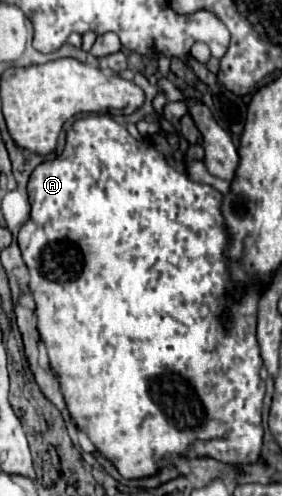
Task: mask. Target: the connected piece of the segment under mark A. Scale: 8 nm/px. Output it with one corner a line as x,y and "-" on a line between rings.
89,114
73,122
67,130
65,150
53,160
41,162
27,184
31,218
21,226
17,242
23,262
29,270
29,288
35,300
35,316
39,336
49,352
51,368
61,386
67,410
73,416
77,428
81,428
95,448
109,458
123,478
141,478
157,472
157,460
165,456
185,454
193,440
211,440
225,436
251,436
257,444
263,438
261,426
261,406
263,406
263,380
259,368
263,366
259,344
257,344
257,302
261,290
255,286
243,286
241,302
233,304
231,316
231,338
227,338
221,314
225,308
225,292
233,290
229,286
229,270
223,262
223,250
227,246
227,234
221,216
221,192
213,186
189,180
183,172
177,172
167,164
161,152
153,148
147,140
135,140
121,124
117,124
110,114

